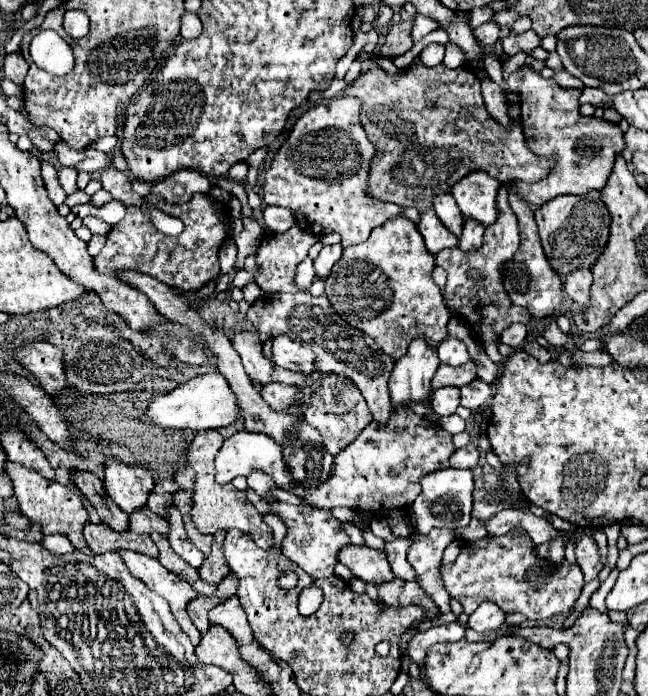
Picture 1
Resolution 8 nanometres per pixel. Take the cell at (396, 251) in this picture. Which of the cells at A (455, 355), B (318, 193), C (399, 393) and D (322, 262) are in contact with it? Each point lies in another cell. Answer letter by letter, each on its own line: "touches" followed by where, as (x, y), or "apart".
A: touches (441, 341)
B: touches (372, 230)
C: touches (412, 339)
D: touches (333, 265)

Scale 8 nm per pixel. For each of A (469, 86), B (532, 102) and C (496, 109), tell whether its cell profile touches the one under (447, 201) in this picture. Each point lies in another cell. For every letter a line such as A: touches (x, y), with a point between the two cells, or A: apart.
A: touches (437, 195)
B: apart
C: apart

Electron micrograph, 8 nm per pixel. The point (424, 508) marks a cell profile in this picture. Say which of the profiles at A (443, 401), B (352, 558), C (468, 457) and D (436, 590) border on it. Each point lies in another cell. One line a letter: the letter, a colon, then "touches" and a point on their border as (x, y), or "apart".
A: apart
B: apart
C: touches (459, 468)
D: touches (433, 529)

